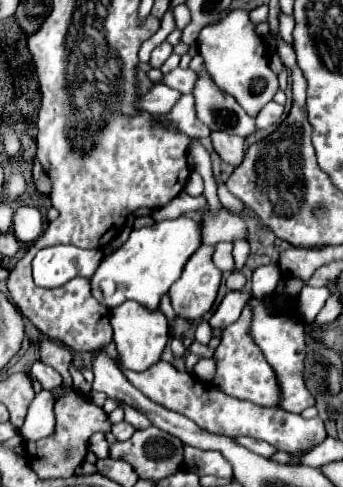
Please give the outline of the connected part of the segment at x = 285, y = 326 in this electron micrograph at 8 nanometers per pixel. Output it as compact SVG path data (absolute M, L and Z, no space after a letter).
M251 298L253 304L253 328L251 336L255 338L255 344L263 350L267 362L271 364L277 374L281 392L283 392L283 402L281 408L287 412L303 412L305 408L315 404L313 394L305 388L305 380L302 376L305 368L305 326L297 318L287 318L287 316L269 316L263 308L263 302L257 298Z

